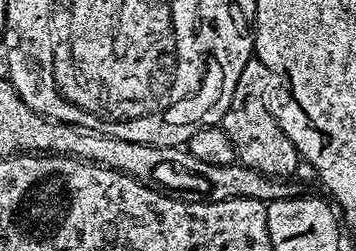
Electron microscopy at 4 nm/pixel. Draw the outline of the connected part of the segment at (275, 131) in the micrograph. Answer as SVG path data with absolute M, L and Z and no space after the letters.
M250 58L247 66L243 66L243 74L239 74L239 82L235 82L235 94L231 94L231 106L223 114L220 127L231 138L237 151L237 160L258 171L261 175L289 178L294 174L299 157L297 147L283 134L279 122L269 109L268 95L271 91L271 77L267 66L256 58Z

